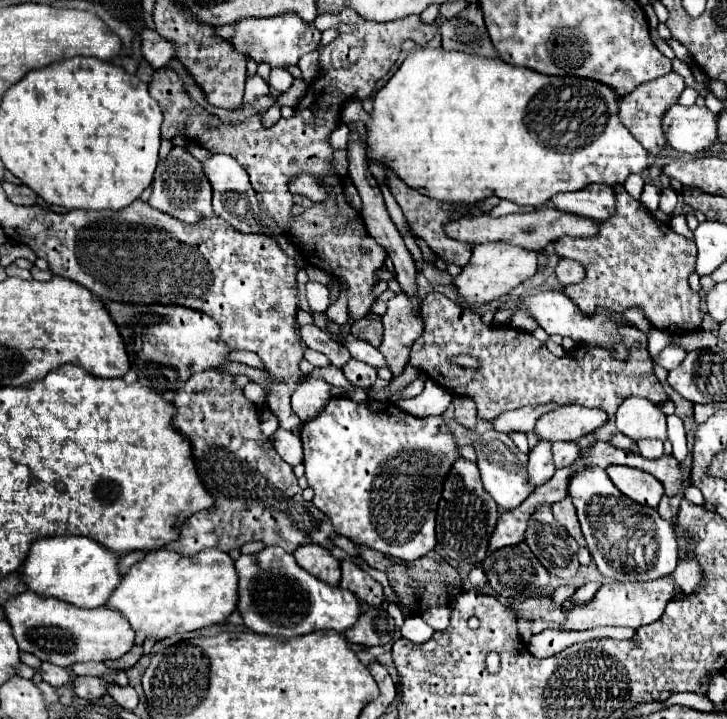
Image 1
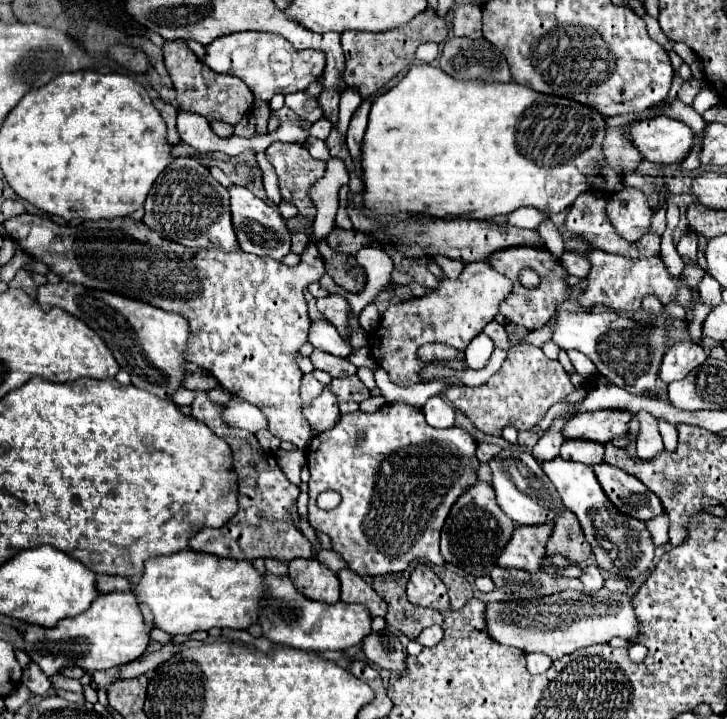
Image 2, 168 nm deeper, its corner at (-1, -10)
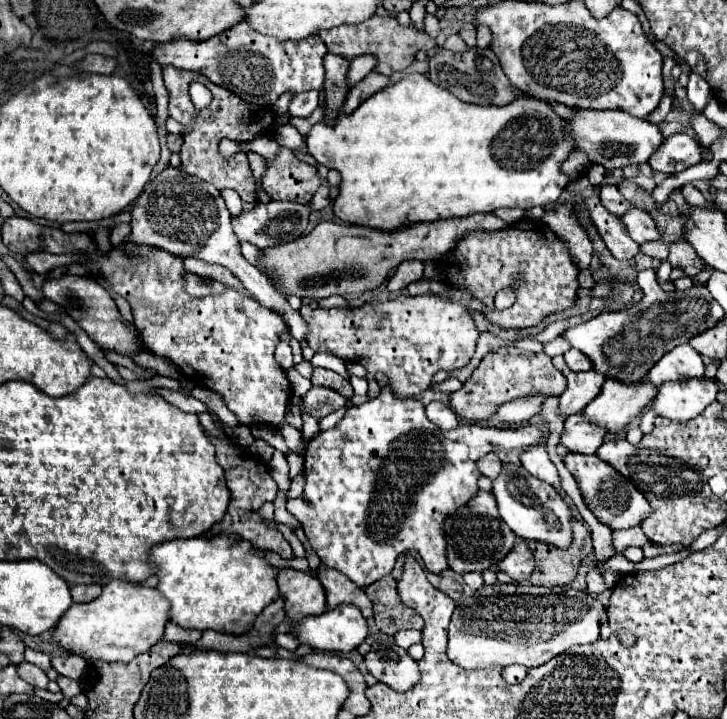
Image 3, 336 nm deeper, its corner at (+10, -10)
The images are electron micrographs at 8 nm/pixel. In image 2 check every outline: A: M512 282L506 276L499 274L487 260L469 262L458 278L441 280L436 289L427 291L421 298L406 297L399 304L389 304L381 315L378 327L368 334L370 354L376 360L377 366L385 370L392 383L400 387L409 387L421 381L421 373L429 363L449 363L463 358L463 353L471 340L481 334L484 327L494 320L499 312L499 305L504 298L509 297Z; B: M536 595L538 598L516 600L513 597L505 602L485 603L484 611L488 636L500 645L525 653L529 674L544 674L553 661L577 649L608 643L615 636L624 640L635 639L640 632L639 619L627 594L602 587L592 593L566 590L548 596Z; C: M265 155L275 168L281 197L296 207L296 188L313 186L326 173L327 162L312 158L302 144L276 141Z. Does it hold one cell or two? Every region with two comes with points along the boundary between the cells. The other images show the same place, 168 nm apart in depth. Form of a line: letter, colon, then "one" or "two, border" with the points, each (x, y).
A: two, border (462, 353), (451, 345), (441, 342), (428, 342), (417, 350), (417, 354), (427, 364)
B: two, border (526, 655), (531, 652), (538, 652), (547, 655), (553, 660)
C: one

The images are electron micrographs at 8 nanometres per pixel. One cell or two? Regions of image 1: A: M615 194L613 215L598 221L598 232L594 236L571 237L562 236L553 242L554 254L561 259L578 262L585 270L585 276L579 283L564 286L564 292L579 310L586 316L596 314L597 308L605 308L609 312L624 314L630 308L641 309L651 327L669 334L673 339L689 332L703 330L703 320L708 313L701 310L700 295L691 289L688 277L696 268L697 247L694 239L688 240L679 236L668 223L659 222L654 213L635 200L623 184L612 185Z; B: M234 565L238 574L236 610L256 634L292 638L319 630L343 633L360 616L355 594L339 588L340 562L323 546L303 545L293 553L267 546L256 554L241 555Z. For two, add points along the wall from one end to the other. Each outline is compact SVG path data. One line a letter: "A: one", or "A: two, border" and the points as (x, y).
A: one
B: two, border (293, 553), (292, 556), (302, 567), (323, 581), (337, 585)

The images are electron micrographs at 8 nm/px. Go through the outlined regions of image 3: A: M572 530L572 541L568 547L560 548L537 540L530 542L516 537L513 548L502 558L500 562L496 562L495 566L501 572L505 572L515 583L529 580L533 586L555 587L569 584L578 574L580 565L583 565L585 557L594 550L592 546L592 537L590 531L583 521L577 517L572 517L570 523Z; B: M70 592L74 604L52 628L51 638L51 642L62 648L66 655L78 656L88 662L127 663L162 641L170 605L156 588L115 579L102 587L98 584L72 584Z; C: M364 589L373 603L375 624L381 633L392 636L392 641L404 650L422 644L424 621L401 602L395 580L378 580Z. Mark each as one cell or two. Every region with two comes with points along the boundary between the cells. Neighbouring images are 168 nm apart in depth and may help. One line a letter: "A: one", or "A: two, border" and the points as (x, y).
A: two, border (529, 542), (529, 548), (534, 556), (534, 565), (528, 578)
B: two, border (102, 587), (101, 592), (96, 597), (89, 601), (74, 603)
C: two, border (421, 631), (415, 628), (401, 629), (392, 637)

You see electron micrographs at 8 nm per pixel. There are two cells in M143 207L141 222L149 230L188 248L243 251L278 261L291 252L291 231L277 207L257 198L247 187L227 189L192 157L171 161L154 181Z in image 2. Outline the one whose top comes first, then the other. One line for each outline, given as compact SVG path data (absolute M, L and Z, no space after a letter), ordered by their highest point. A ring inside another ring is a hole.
M179 157L154 181L144 201L141 222L160 238L188 248L239 252L229 203L229 189L215 180L207 167L192 157Z
M240 185L229 187L229 201L233 230L241 251L278 261L291 252L291 231L277 207L270 206L252 194L247 187Z

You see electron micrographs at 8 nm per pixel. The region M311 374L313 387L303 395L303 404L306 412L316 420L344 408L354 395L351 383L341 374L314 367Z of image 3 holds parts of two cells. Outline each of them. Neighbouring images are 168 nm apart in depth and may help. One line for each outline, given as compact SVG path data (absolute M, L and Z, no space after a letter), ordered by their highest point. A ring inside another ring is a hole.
M314 367L312 372L310 380L315 386L333 388L334 390L340 391L340 394L343 394L347 399L351 399L354 395L351 383L341 376L341 374L321 367Z
M313 385L303 395L303 404L306 412L316 418L316 420L321 420L321 418L331 414L331 412L344 408L347 402L349 402L349 399L340 394L340 391L322 386Z

